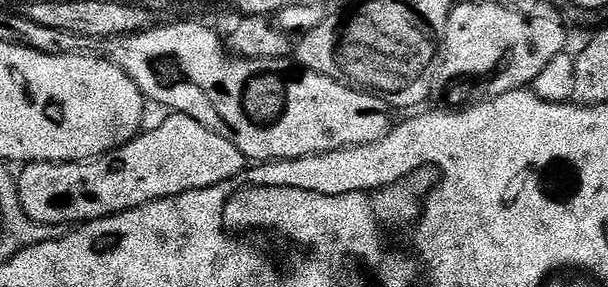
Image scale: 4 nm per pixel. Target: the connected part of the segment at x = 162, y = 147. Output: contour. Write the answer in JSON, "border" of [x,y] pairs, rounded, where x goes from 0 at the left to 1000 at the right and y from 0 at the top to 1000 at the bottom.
{"border":[[[283,394],[275,408],[258,443],[245,439],[222,484],[156,561],[44,571],[26,645],[36,728],[64,777],[130,784],[319,659],[350,652],[403,592],[400,533],[372,477],[304,401]]]}

